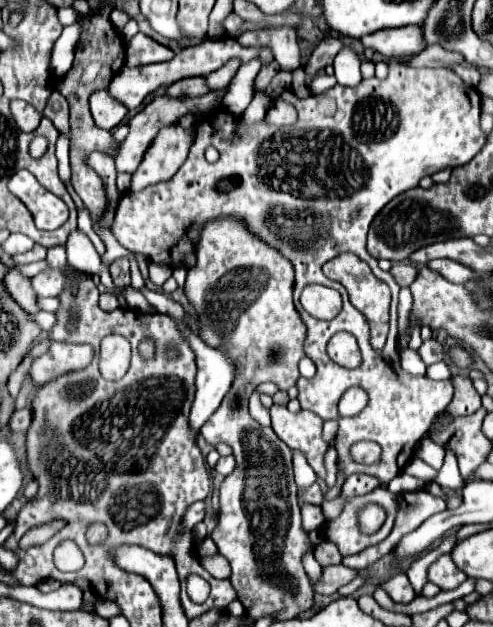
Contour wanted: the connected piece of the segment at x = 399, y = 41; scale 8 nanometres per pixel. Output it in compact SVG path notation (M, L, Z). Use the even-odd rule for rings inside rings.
M400 26L396 30L378 30L376 34L366 34L360 38L364 48L374 48L386 58L414 56L424 50L424 40L420 36L420 26Z

